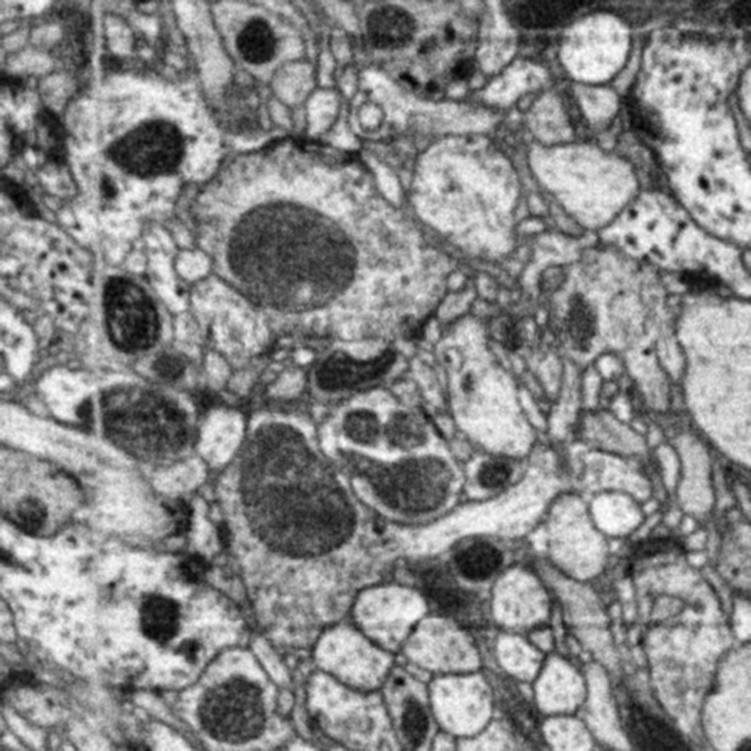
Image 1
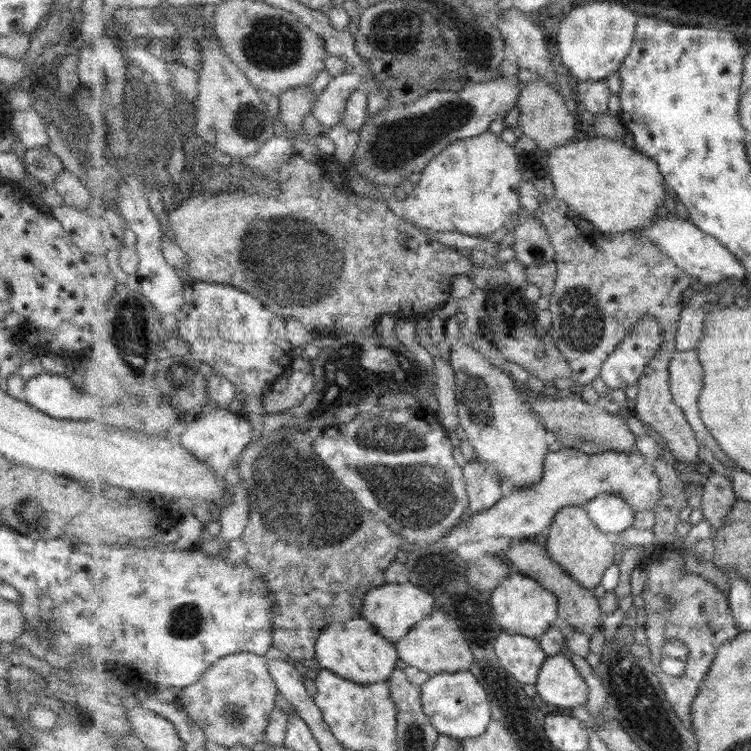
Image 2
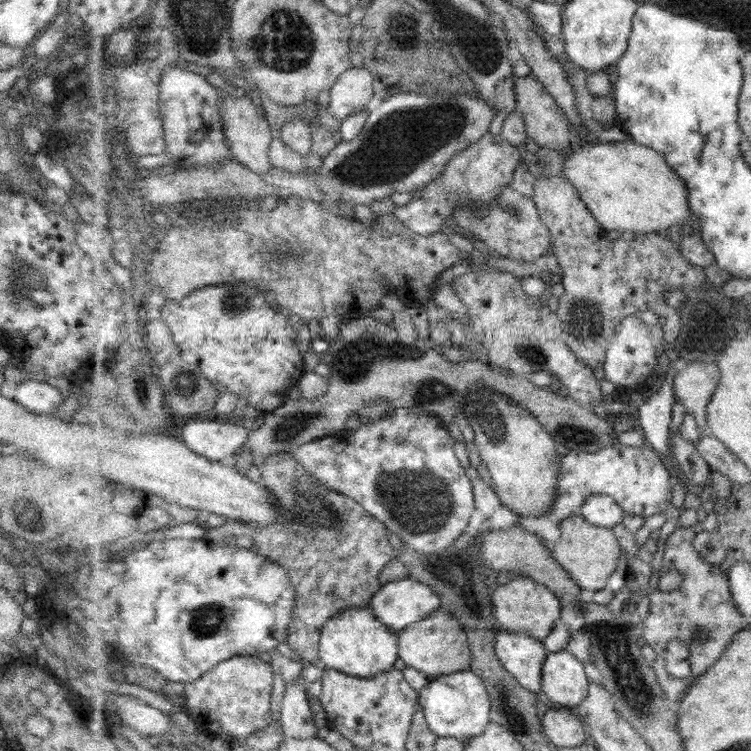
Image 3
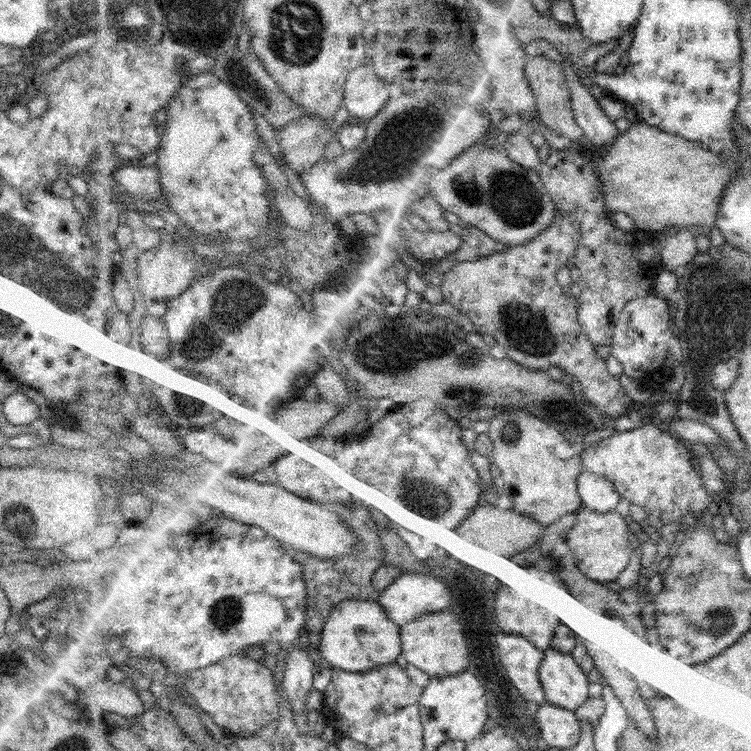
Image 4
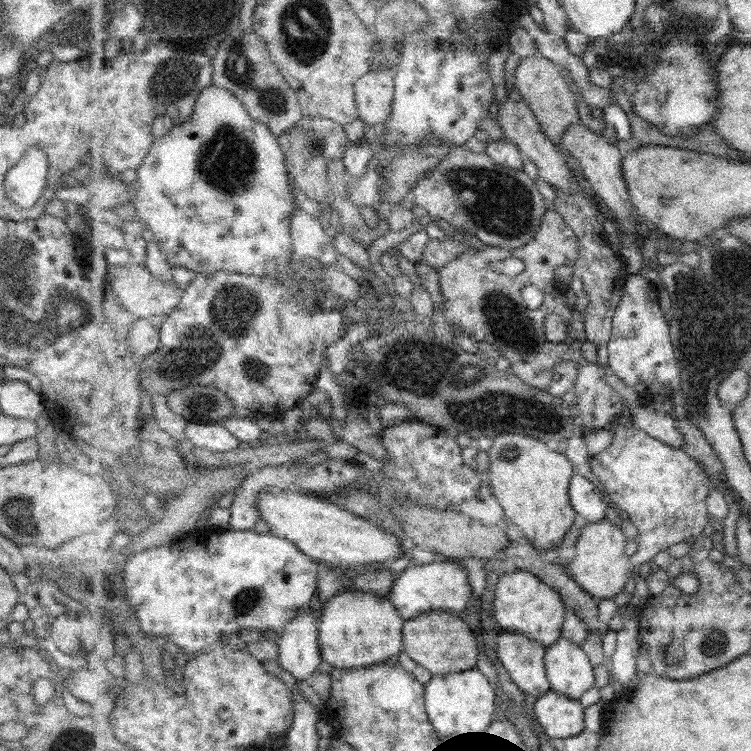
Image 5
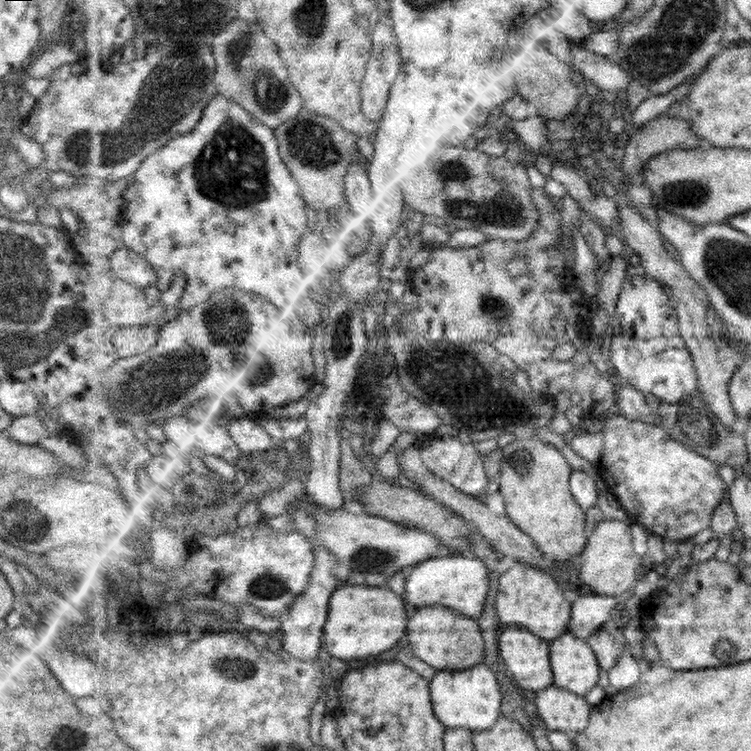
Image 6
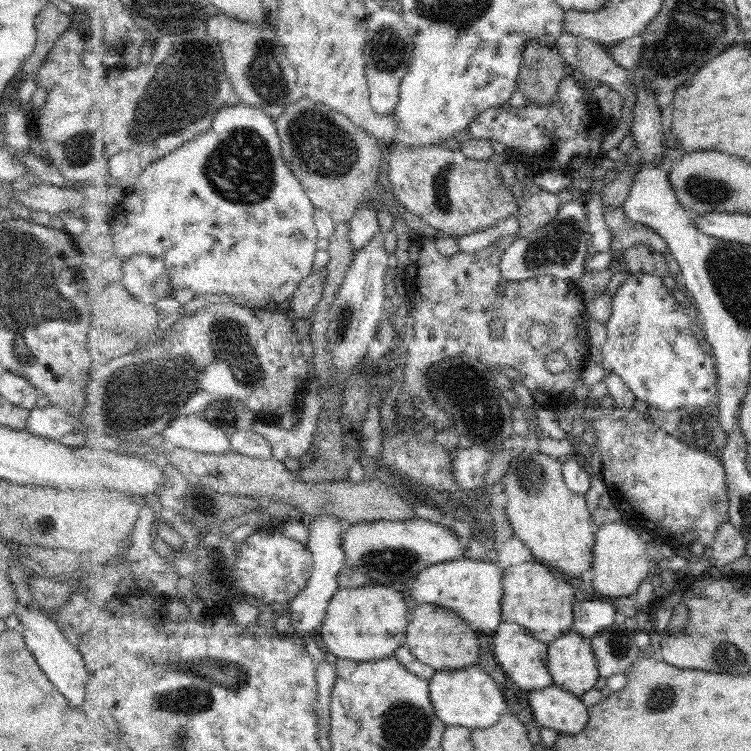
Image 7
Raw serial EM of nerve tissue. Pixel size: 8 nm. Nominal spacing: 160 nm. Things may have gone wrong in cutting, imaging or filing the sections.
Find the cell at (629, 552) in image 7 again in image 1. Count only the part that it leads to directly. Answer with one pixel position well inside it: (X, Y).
(578, 548)

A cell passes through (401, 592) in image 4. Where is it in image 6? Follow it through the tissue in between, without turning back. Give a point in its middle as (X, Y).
(462, 584)

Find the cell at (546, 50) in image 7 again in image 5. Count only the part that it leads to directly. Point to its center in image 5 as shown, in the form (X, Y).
(542, 84)

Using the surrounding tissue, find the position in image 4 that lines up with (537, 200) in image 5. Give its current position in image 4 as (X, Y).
(544, 188)

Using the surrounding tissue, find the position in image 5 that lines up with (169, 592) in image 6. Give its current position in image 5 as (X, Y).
(167, 595)

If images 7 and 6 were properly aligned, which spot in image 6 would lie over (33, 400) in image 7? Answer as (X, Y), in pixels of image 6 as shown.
(31, 403)

